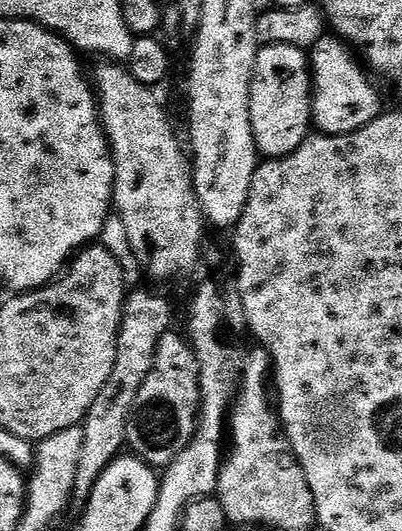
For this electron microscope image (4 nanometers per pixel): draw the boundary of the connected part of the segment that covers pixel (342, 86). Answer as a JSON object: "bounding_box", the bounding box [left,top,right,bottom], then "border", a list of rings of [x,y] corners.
{"bounding_box":[308,35,384,135],"border":[[[327,35],[320,38],[308,50],[308,56],[312,86],[312,125],[318,133],[348,135],[352,131],[360,131],[360,127],[368,127],[368,123],[381,115],[384,105],[381,91],[374,86],[375,78],[364,68],[359,54],[341,37]]]}

